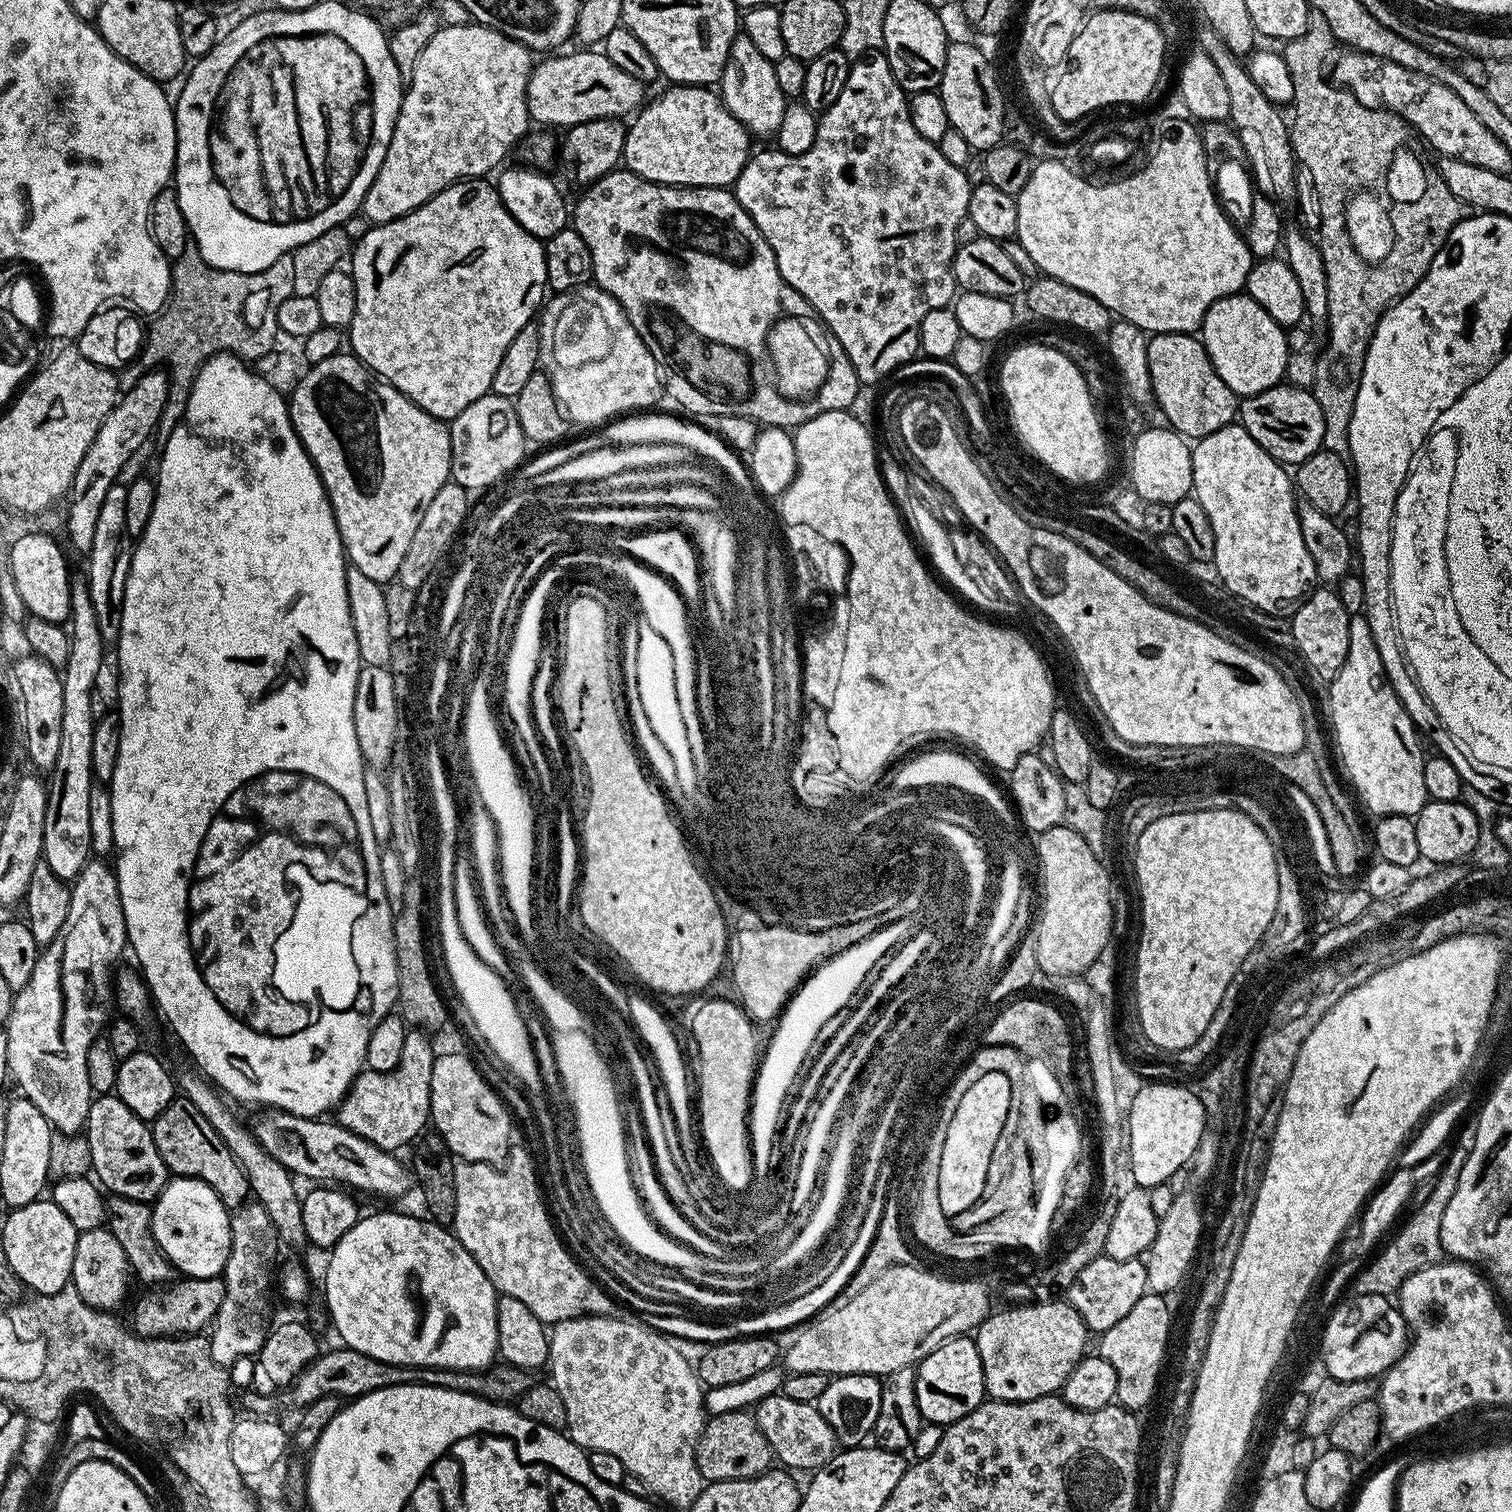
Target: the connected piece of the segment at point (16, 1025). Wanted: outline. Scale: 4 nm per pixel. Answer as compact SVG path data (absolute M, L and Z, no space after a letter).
M92 858L85 864L80 875L76 877L71 885L72 897L70 898L70 910L66 914L66 922L62 922L62 926L53 935L52 941L46 945L41 951L40 957L36 959L34 966L34 974L30 974L30 982L26 982L26 986L22 986L22 990L15 993L12 1002L12 1013L8 1016L6 1025L6 1035L8 1045L6 1046L6 1058L8 1059L8 1070L11 1079L16 1079L16 1084L21 1088L23 1099L34 1102L34 1106L38 1106L38 1110L42 1110L44 1117L48 1119L48 1123L52 1125L57 1133L80 1134L85 1131L88 1123L88 1115L90 1114L90 1106L94 1099L94 1093L90 1086L90 1074L86 1074L86 1054L90 1054L90 1046L105 1031L106 1025L109 1023L108 1007L114 1004L114 969L116 963L120 960L120 955L126 952L128 944L128 927L124 921L124 911L122 910L122 902L118 894L118 886L116 885L116 873L111 867L108 868L103 859Z

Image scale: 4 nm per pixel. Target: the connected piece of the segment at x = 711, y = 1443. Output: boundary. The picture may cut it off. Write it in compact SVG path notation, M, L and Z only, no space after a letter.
M745 1410L708 1416L705 1419L700 1441L696 1444L696 1461L705 1481L711 1482L761 1476L773 1467L774 1457L770 1442L766 1442L766 1434L762 1434L755 1415Z

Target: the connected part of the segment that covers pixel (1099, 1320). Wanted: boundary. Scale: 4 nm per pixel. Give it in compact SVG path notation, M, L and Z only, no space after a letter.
M1101 1255L1074 1278L1073 1284L1066 1289L1066 1300L1074 1310L1078 1310L1089 1333L1103 1334L1110 1330L1110 1326L1114 1326L1114 1322L1122 1319L1133 1308L1134 1302L1138 1302L1138 1298L1147 1292L1148 1275L1143 1259L1119 1260Z

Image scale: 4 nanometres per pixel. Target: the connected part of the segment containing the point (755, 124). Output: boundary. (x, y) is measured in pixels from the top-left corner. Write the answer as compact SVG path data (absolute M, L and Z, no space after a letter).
M742 32L733 37L720 79L720 97L727 109L744 124L753 137L775 135L788 105L788 97L779 89L774 70L775 63L759 53L747 35Z

